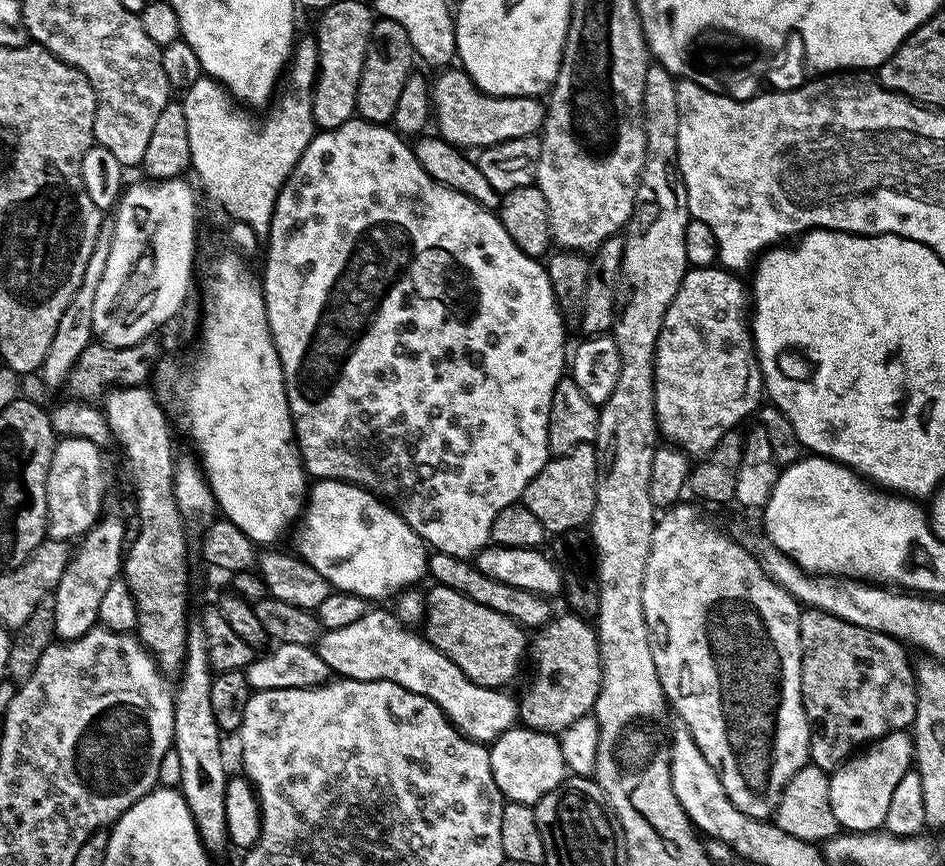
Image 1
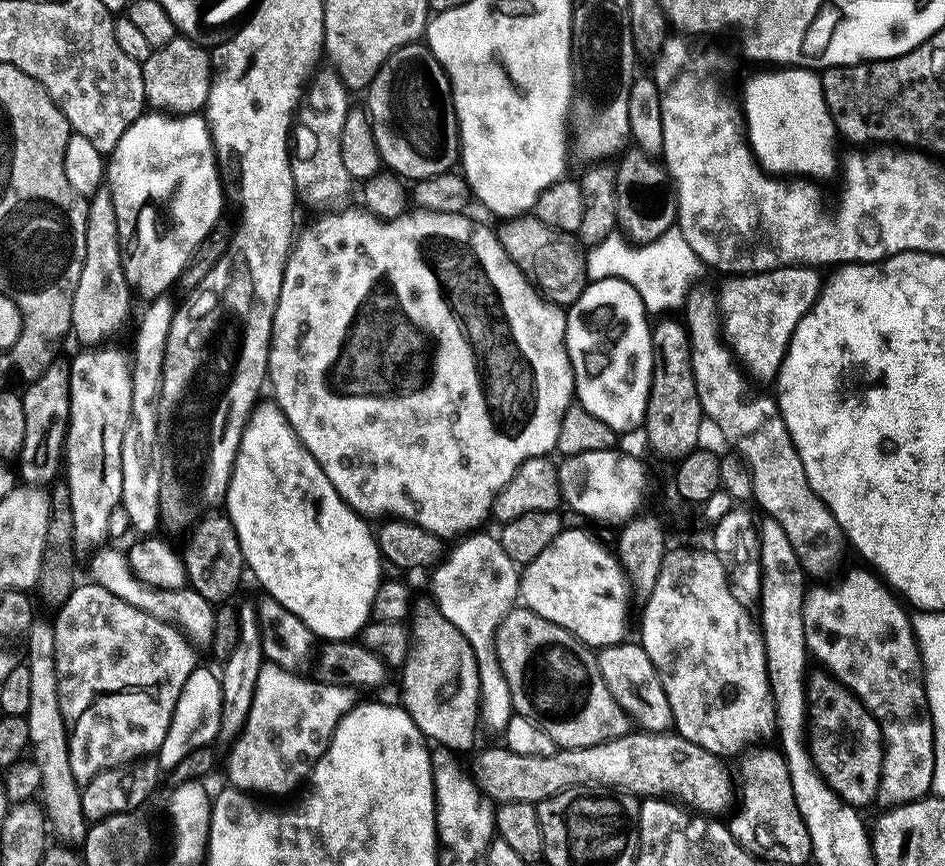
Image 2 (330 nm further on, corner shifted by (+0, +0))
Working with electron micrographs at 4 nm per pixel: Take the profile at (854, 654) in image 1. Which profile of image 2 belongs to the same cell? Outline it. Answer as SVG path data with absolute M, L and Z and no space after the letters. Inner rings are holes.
M827 670L820 671L821 672L809 671L806 676L804 702L806 705L806 745L808 755L812 757L812 761L818 770L818 774L827 782L830 790L837 792L844 801L853 806L868 804L875 798L875 796L878 796L878 793L880 792L880 776L884 773L884 735L880 733L880 724L872 716L871 710L864 705L864 701L860 700L859 697L847 687L847 685L843 684L840 679L833 676L831 672Z

